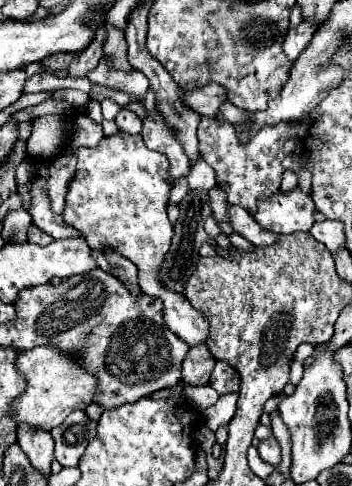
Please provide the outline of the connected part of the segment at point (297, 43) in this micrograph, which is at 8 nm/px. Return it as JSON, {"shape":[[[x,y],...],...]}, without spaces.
{"shape":[[[303,19],[295,29],[291,29],[291,31],[287,33],[285,43],[283,43],[285,55],[287,55],[291,61],[295,61],[295,59],[309,47],[309,43],[311,43],[315,31],[317,31],[315,23],[307,23],[307,19]]]}

